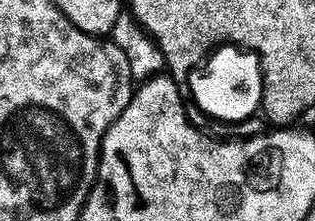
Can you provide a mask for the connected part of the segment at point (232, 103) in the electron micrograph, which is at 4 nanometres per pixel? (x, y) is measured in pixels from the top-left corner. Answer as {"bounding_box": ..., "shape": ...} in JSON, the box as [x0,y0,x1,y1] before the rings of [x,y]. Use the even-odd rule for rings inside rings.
{"bounding_box":[186,46,264,125],"shape":[[[219,46],[188,73],[186,87],[189,87],[199,109],[214,119],[233,125],[253,118],[263,104],[264,80],[260,58],[239,46]]]}

